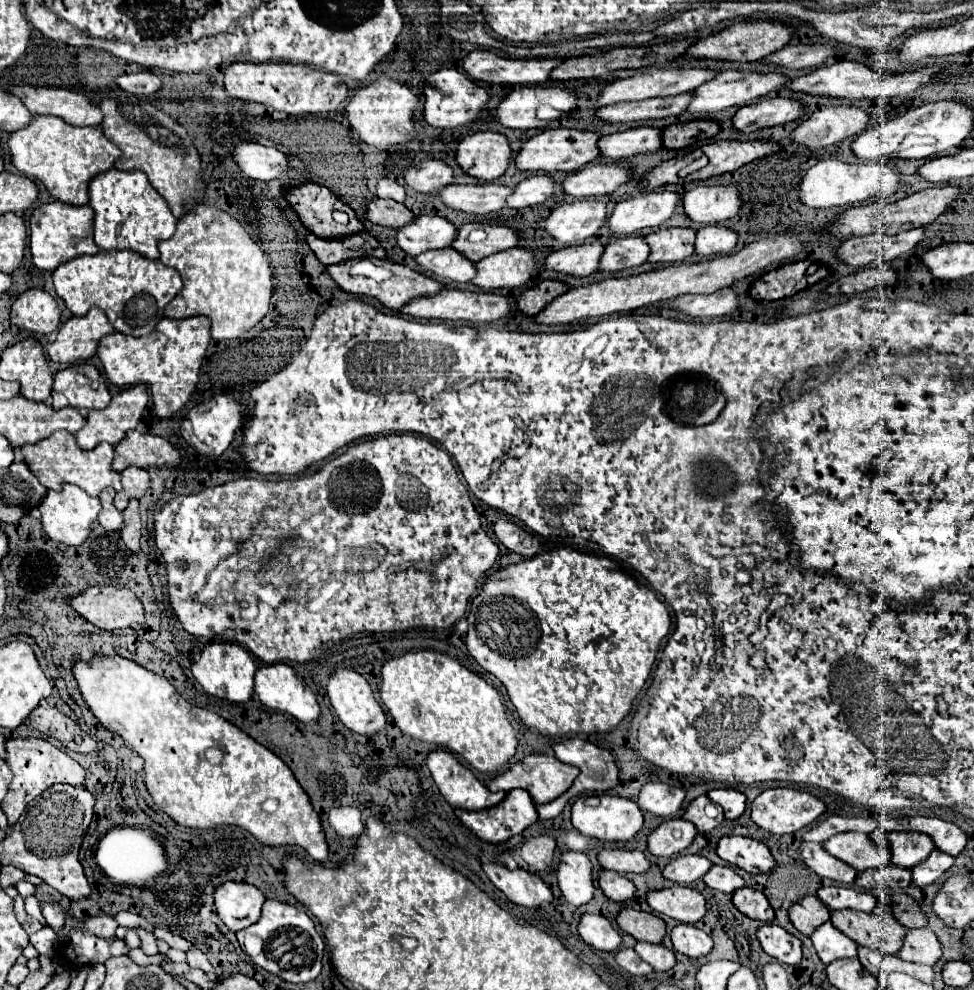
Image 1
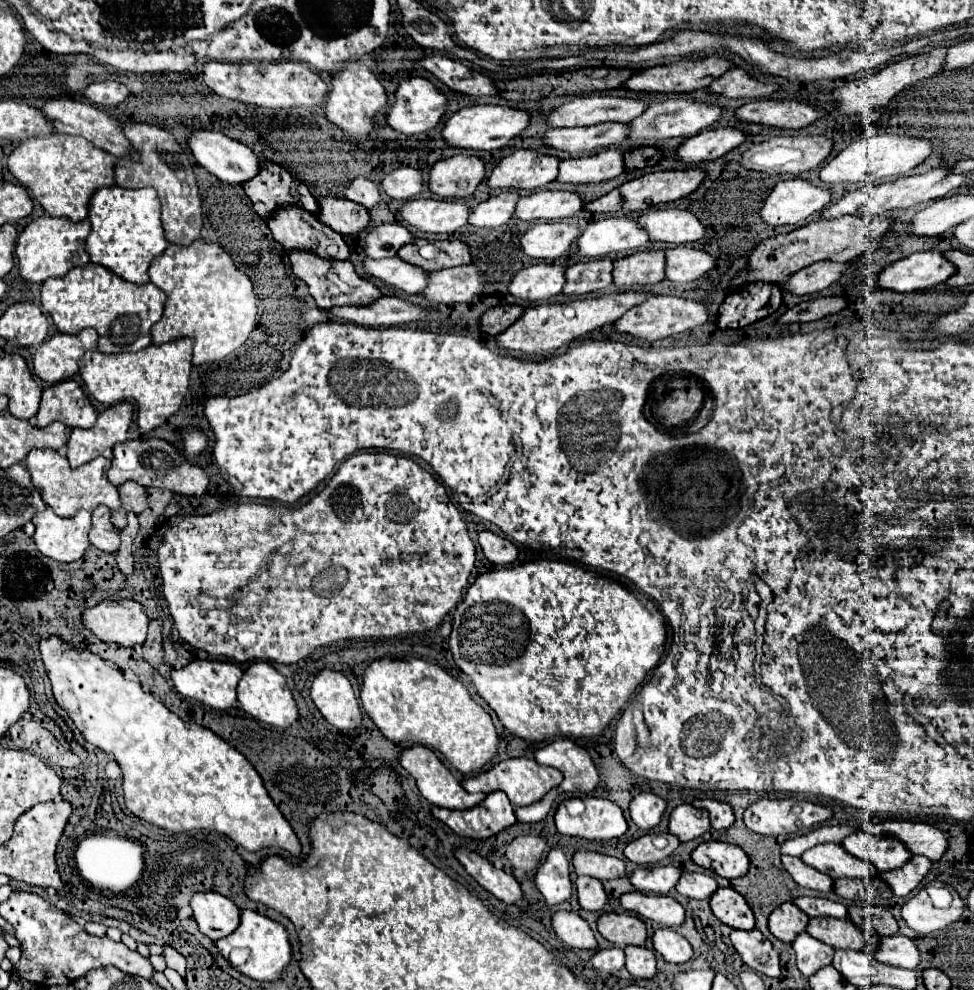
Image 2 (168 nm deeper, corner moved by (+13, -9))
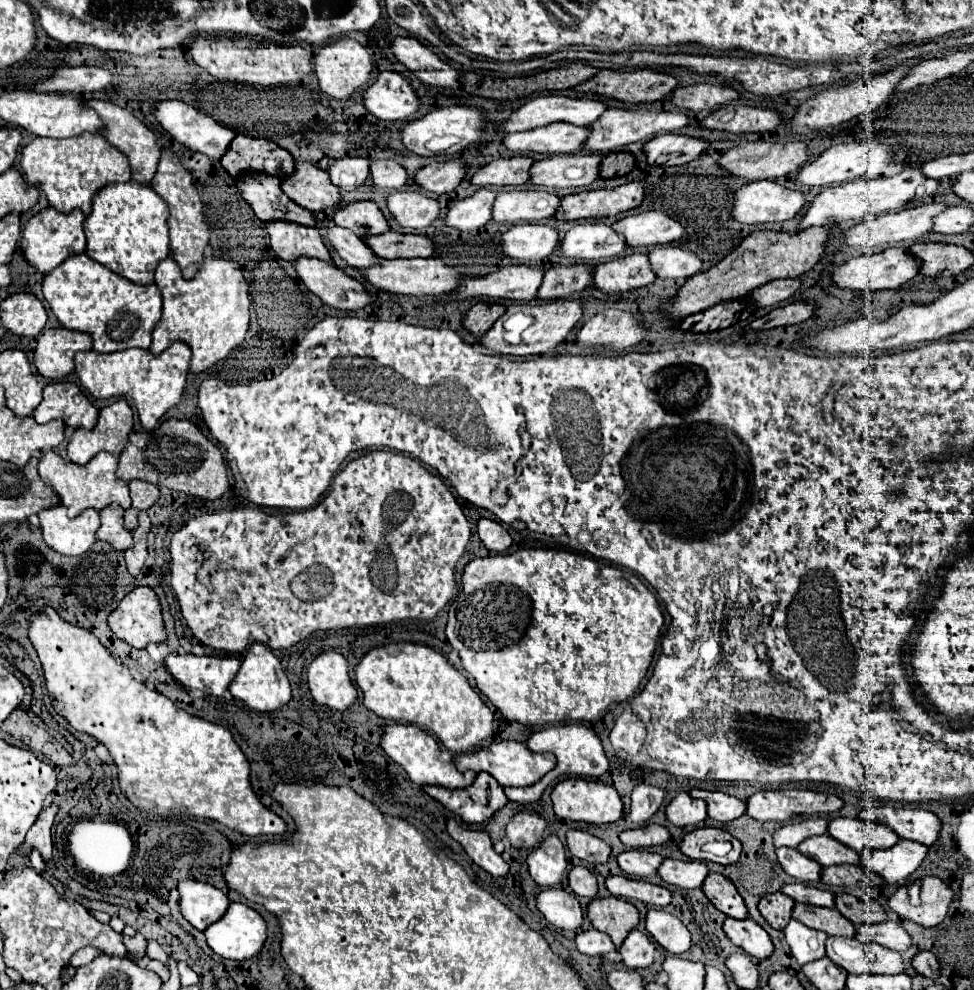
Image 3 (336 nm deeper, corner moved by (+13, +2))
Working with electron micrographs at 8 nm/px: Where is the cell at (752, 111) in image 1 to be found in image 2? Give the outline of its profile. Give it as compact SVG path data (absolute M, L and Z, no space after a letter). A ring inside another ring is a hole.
M716 127L710 131L702 131L694 137L688 137L680 149L678 159L686 163L700 163L708 159L718 159L730 149L738 147L742 141L746 141L746 133L736 127Z

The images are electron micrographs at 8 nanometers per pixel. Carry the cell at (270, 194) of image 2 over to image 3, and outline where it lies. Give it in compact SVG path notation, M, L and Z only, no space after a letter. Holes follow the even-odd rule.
M238 134L230 142L230 150L222 156L222 166L230 176L244 172L266 172L284 178L294 172L294 158L278 144L264 138L248 138Z

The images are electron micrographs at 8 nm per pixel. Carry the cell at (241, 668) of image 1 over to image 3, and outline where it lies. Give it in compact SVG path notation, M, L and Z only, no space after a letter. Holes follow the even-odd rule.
M168 654L164 658L168 672L186 688L222 696L234 680L240 660L194 654Z

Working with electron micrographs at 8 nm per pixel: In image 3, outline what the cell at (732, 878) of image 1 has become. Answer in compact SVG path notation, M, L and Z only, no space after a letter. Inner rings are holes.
M664 858L664 862L658 868L658 876L678 888L698 888L702 886L704 878L708 874L708 868L704 862L684 862L684 860L672 860Z

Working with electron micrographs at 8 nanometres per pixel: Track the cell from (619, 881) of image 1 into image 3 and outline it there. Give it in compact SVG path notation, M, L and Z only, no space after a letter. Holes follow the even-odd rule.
M574 866L570 872L568 872L568 886L574 894L578 896L586 896L586 898L594 898L596 892L598 892L598 886L596 886L596 878L590 874L588 868L584 866Z

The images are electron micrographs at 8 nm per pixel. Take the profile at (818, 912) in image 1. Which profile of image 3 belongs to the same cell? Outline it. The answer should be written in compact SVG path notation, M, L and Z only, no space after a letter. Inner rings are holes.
M774 892L770 896L764 896L758 902L760 914L776 930L782 930L788 924L788 920L792 918L792 908L794 908L794 900L790 900L782 892Z

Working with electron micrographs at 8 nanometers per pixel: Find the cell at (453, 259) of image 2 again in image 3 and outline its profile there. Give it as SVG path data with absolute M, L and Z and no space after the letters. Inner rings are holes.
M384 232L378 236L364 238L378 258L428 258L434 252L434 244L426 236Z

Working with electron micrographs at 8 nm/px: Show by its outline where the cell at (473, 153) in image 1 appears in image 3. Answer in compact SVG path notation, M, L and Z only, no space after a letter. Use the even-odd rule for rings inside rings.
M450 160L450 162L432 162L418 170L414 176L414 182L434 194L448 194L452 192L464 178L466 166L460 160Z

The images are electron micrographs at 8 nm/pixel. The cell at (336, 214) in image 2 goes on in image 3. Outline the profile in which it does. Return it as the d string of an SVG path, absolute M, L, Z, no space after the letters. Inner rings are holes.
M308 162L294 166L294 172L282 180L282 192L310 212L322 212L340 202L340 190L330 182L328 172Z

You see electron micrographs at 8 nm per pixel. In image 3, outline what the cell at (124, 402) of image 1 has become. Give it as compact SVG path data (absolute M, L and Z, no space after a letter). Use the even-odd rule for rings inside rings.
M116 400L114 404L100 410L100 418L94 430L78 428L68 442L68 458L84 466L98 452L110 452L120 456L128 444L128 434L132 432L132 408L126 400Z

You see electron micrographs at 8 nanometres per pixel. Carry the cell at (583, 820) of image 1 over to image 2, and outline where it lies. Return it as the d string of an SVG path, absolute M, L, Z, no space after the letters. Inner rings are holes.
M584 797L586 811L580 817L570 817L565 802L556 811L556 827L560 835L582 837L588 841L610 841L626 833L628 825L622 809L600 797Z

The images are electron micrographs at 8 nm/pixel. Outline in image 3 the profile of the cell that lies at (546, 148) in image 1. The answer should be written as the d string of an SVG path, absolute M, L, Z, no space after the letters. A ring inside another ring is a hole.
M512 156L512 158L498 158L486 166L482 166L470 182L478 188L482 186L520 186L528 178L528 170L534 162L524 156Z

